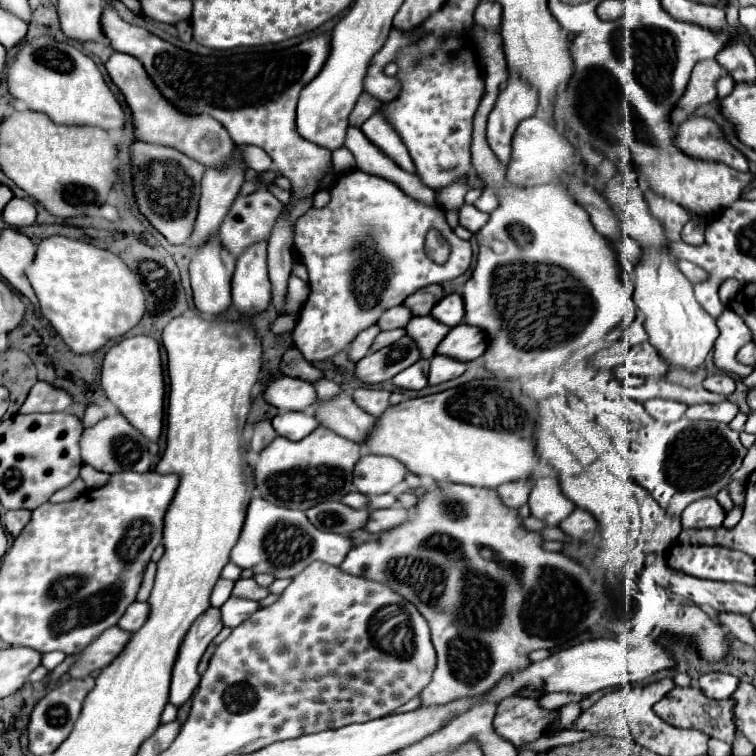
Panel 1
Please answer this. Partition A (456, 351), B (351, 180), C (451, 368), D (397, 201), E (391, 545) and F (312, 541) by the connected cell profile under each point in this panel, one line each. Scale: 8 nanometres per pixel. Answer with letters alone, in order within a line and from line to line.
A
B D
C
E
F

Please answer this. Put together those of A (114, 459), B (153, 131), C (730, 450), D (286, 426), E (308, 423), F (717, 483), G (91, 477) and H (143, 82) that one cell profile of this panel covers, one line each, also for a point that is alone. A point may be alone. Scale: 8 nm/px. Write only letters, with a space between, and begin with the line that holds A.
A
B H
C F
D E
G

